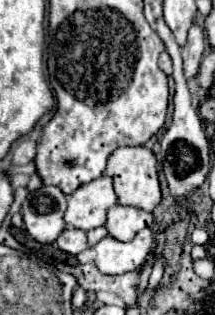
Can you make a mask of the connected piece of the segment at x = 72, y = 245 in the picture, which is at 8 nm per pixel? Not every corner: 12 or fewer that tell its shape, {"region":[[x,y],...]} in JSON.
{"region":[[67,227],[57,245],[61,251],[79,255],[87,249],[87,235]]}

